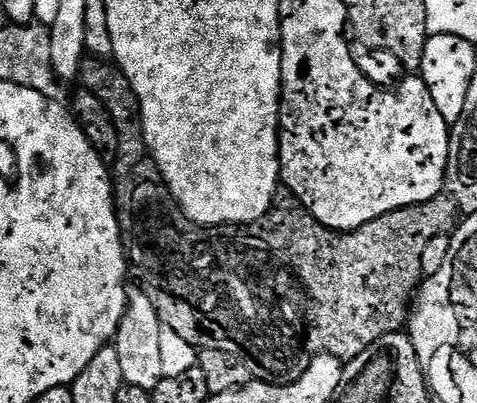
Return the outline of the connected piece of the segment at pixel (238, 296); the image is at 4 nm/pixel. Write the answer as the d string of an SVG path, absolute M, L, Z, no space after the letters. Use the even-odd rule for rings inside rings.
M90 57L90 58L87 58L87 59L86 59L86 60L85 60L85 62L83 62L83 64L82 64L82 70L81 70L81 72L80 72L80 83L82 83L82 84L81 84L81 86L82 86L82 87L83 87L83 88L85 88L85 90L87 90L87 91L91 91L91 93L92 93L92 94L94 94L94 95L95 95L95 96L96 96L96 97L100 97L100 101L104 101L104 105L105 105L105 106L106 106L106 108L107 108L107 109L108 109L108 110L109 110L109 111L110 111L110 112L111 112L111 113L112 113L112 117L113 117L113 118L114 118L114 120L115 120L115 121L116 121L116 129L117 129L117 130L118 130L118 153L117 153L117 155L115 155L115 156L113 156L113 159L112 159L112 182L113 182L113 184L114 184L114 201L115 201L115 204L116 204L116 206L117 206L117 209L118 209L118 222L119 222L119 223L121 223L121 225L122 225L122 237L123 237L123 240L126 240L126 241L128 241L128 259L129 259L129 262L130 262L130 263L131 263L131 264L132 264L132 267L133 267L133 270L134 270L134 267L135 267L135 269L136 269L136 270L138 270L138 275L139 275L139 277L140 277L140 278L142 278L142 283L143 283L143 284L142 284L142 283L141 283L141 286L142 286L142 287L143 287L143 288L144 288L144 290L145 290L145 293L146 293L146 296L148 296L148 298L150 298L150 299L151 299L151 300L152 300L152 302L153 302L153 303L154 303L154 304L155 304L155 305L156 305L156 309L157 309L157 310L158 310L158 315L159 315L159 316L160 316L160 318L161 318L161 319L162 319L162 321L163 321L163 324L165 324L165 326L167 326L167 327L171 327L171 328L172 328L172 329L174 329L174 330L175 330L175 331L176 331L176 333L178 333L178 334L182 334L182 335L183 335L183 336L184 336L184 337L185 337L185 338L186 338L186 339L187 339L187 341L189 341L189 342L190 342L190 343L191 343L191 344L192 344L192 346L194 346L194 347L196 347L196 348L197 348L197 349L198 349L198 348L202 348L202 349L205 349L205 348L208 348L208 347L219 347L219 348L220 348L220 349L228 349L228 353L240 353L240 354L241 354L241 355L243 355L243 356L244 356L244 357L248 357L248 358L249 358L249 359L250 359L250 360L251 360L251 361L253 361L253 362L254 362L254 364L256 364L256 365L257 365L257 366L258 366L258 370L259 370L259 372L261 372L261 374L262 374L262 375L263 375L263 376L266 376L266 377L269 377L269 378L270 378L270 379L271 379L271 380L274 380L274 381L277 381L277 382L278 382L278 383L279 383L279 384L284 384L284 383L294 383L294 382L296 382L296 381L297 381L297 379L298 379L298 378L299 378L299 377L300 377L300 376L302 376L302 372L303 372L303 371L306 371L306 370L308 370L308 368L310 368L310 359L309 359L309 358L306 358L306 357L313 357L313 356L316 356L316 355L335 355L335 356L337 356L337 358L338 358L338 359L340 359L340 360L343 360L343 361L349 361L349 360L352 360L352 359L355 359L355 358L356 358L356 357L357 357L357 355L359 355L359 354L360 354L360 353L364 353L364 349L368 349L368 345L372 345L372 344L373 344L373 343L375 343L375 342L376 342L376 341L380 341L380 337L384 337L384 336L385 336L385 335L387 335L387 334L388 334L388 333L392 333L392 332L393 332L393 331L400 331L400 330L403 330L403 328L405 328L405 327L406 327L406 326L407 326L407 323L408 323L408 320L409 320L409 318L410 318L410 316L411 316L411 314L412 314L412 300L413 300L413 299L414 299L414 298L415 298L415 295L416 295L416 292L417 292L417 291L418 291L418 290L419 290L419 287L420 287L420 284L421 284L421 283L422 283L422 282L423 282L423 279L424 279L424 276L423 276L423 274L422 274L422 262L423 262L423 261L424 261L424 249L425 249L425 248L426 248L426 246L427 246L427 245L429 245L429 243L430 243L430 242L432 242L432 237L440 237L440 236L441 236L441 235L450 235L450 234L451 234L451 232L453 232L453 231L454 231L454 230L455 230L455 228L457 228L457 226L458 226L458 224L459 224L459 222L460 222L460 212L459 212L459 209L458 209L458 205L457 205L457 203L456 203L456 201L455 201L455 200L454 200L454 199L453 199L453 198L452 198L452 196L450 196L450 194L448 194L448 193L443 193L443 194L441 194L441 195L437 195L437 196L436 196L436 197L432 197L432 198L431 198L431 199L429 199L429 200L428 200L428 201L424 201L424 202L423 202L423 203L417 203L417 204L416 204L416 205L408 205L408 206L407 206L407 207L401 207L401 208L400 208L400 209L396 209L396 210L395 210L395 211L393 211L393 212L392 212L392 213L384 213L384 214L383 214L383 215L381 215L381 216L380 216L380 217L376 217L376 218L375 218L375 219L373 219L373 220L372 220L372 221L368 221L368 222L367 222L367 223L365 223L365 224L364 224L364 225L360 225L360 226L359 226L359 227L357 227L357 229L355 229L355 230L354 230L354 231L333 231L333 230L332 230L332 229L328 229L328 228L327 228L327 227L325 227L325 226L324 226L324 224L323 224L323 223L321 223L321 222L320 222L320 221L316 221L316 217L315 217L315 216L314 216L314 214L312 214L312 213L311 213L311 212L310 212L310 209L309 209L309 207L307 207L307 206L306 206L306 204L305 204L305 202L303 202L303 200L302 200L302 199L301 199L301 198L298 198L298 197L290 197L290 198L294 198L294 199L282 199L282 198L279 198L279 199L278 199L278 200L277 200L277 202L275 202L275 204L274 204L274 206L273 206L273 207L271 207L271 208L270 208L270 212L269 212L269 213L267 213L267 214L266 214L266 215L265 215L265 216L264 216L264 217L263 217L263 218L262 218L262 219L257 219L257 221L255 221L255 223L243 223L243 224L241 224L241 225L227 225L227 226L225 226L225 227L204 227L204 226L201 226L201 225L196 225L196 224L195 224L195 223L193 223L193 221L191 221L191 219L187 219L187 217L186 217L186 215L185 215L185 214L184 214L184 213L183 213L183 211L181 211L181 210L180 210L180 208L179 208L179 205L178 205L178 203L177 203L177 201L176 201L176 200L174 200L174 195L173 195L173 193L171 193L171 191L170 191L170 186L168 186L168 185L167 185L167 183L166 183L166 181L165 181L165 179L163 179L163 177L162 177L162 174L161 174L161 173L160 173L160 169L159 169L159 168L158 168L158 167L157 167L157 165L156 165L156 164L154 164L154 161L153 161L153 159L151 159L151 158L150 158L150 156L149 156L149 154L148 154L148 152L147 152L147 149L146 149L146 140L145 140L145 139L143 139L143 137L142 137L142 106L140 106L140 104L138 104L138 98L137 98L137 97L136 97L136 93L135 93L135 92L134 92L134 90L133 90L133 89L132 89L132 85L131 85L131 84L130 84L130 82L129 82L129 81L128 81L128 77L127 77L127 76L126 76L126 75L125 75L125 73L123 73L123 72L122 72L122 71L121 71L121 69L120 69L120 68L118 68L118 64L117 64L117 63L115 63L115 62L113 62L113 61L107 61L107 60L106 60L106 59L105 59L105 58L102 58L102 57ZM298 347L302 347L302 351L303 351L303 353L304 353L304 354L306 354L306 357L304 357L304 359L298 359Z

